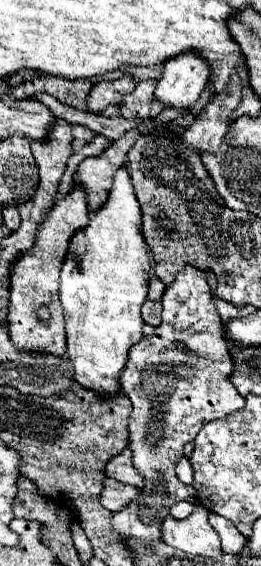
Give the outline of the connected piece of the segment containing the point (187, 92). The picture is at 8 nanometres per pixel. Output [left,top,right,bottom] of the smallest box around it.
[155,53,209,109]

